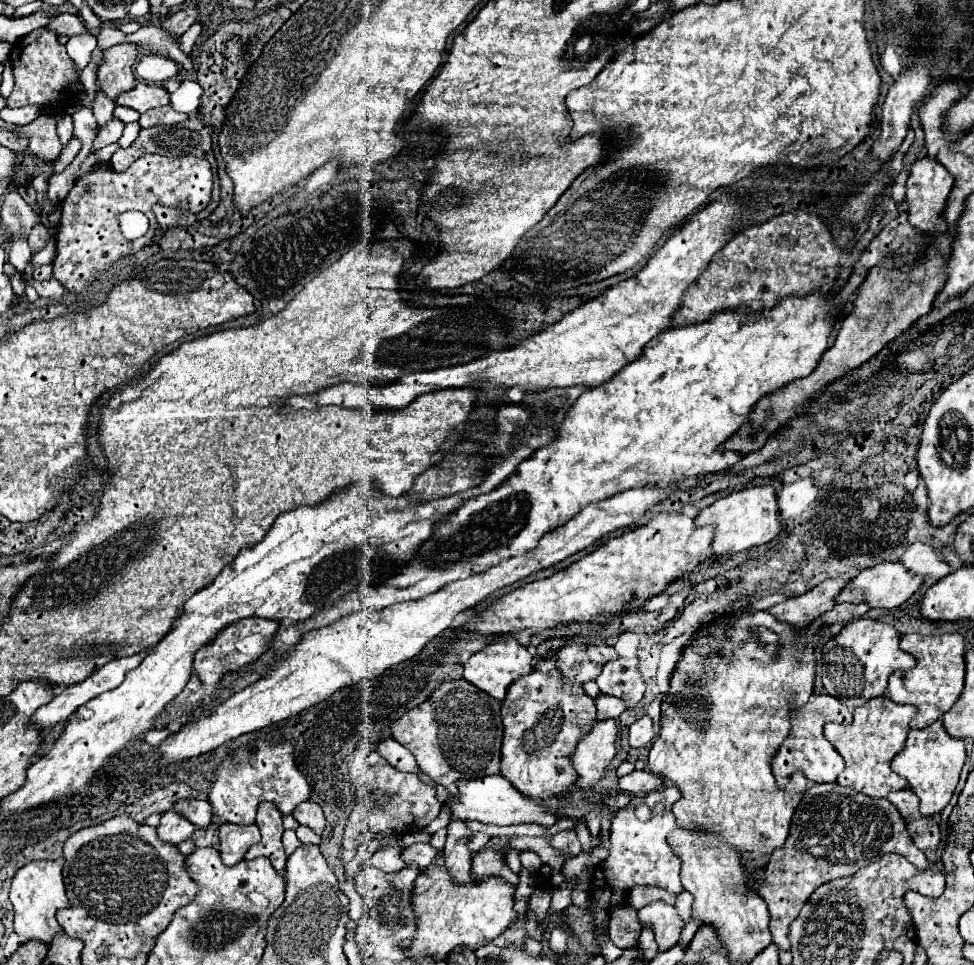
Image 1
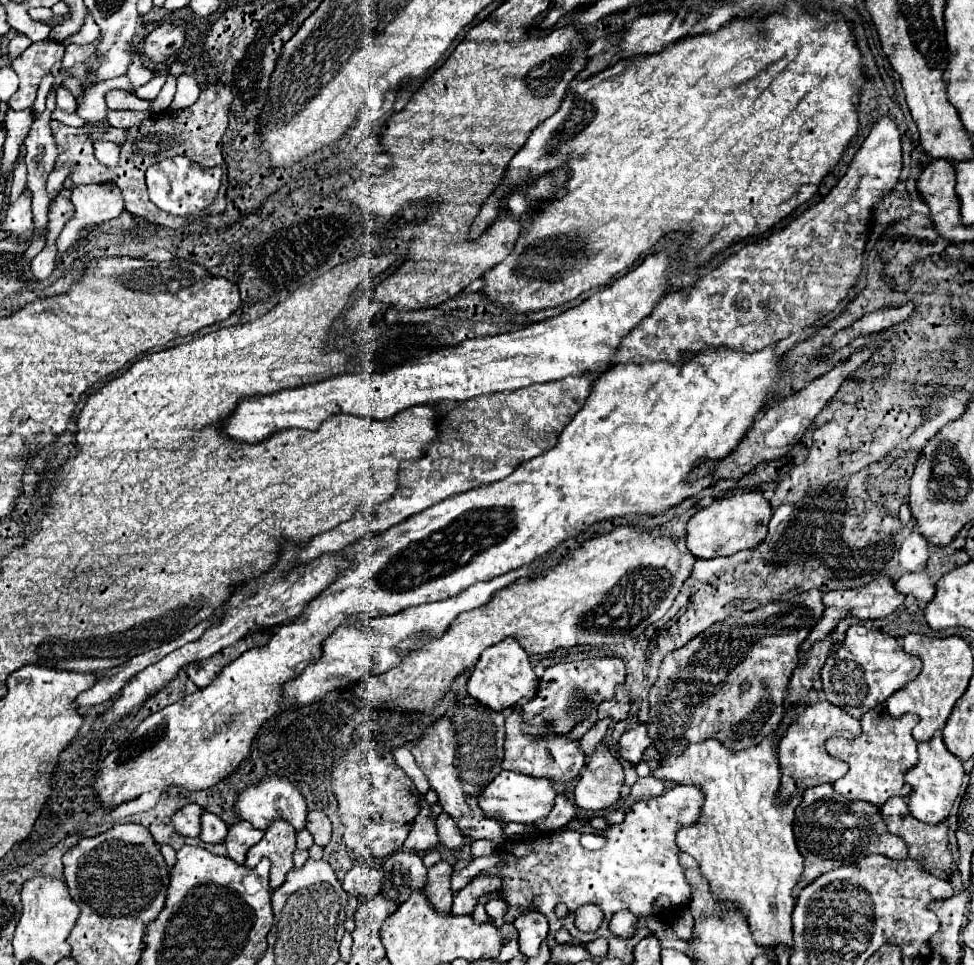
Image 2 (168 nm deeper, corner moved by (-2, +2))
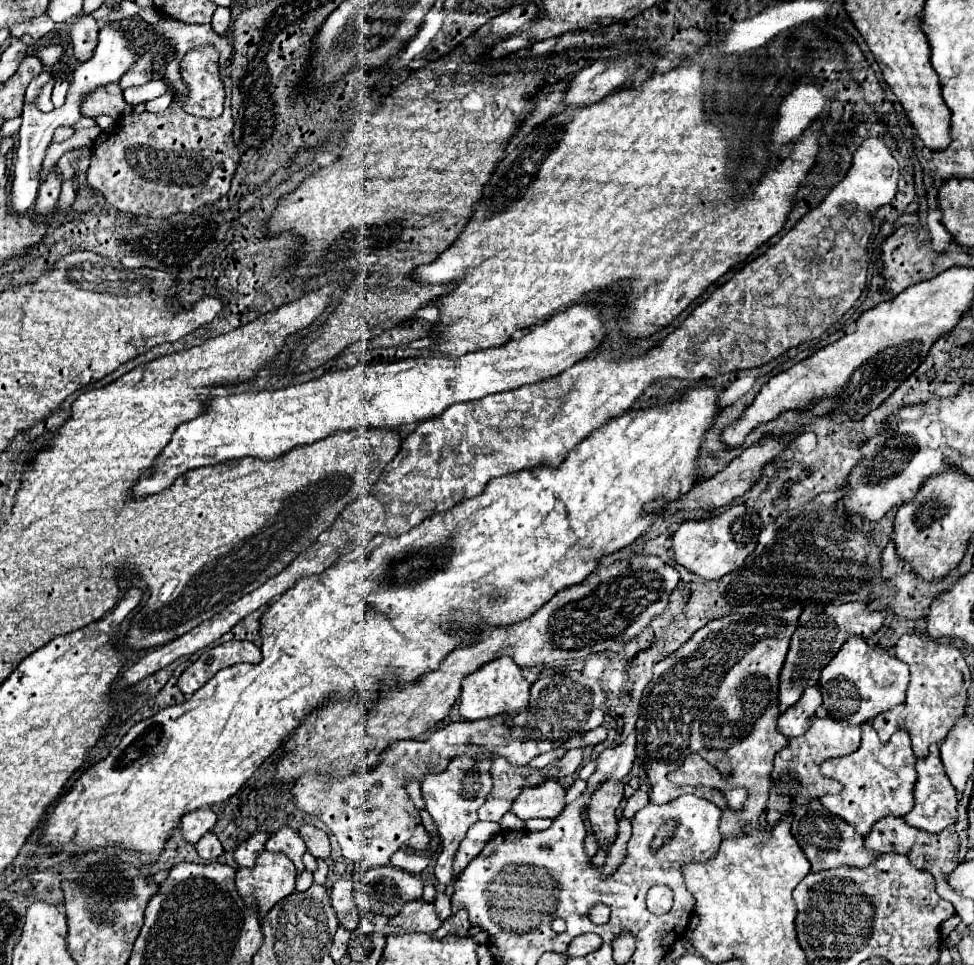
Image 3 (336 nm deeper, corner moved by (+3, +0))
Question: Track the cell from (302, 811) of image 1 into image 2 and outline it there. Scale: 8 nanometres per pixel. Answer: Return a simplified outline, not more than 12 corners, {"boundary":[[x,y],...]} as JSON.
{"boundary":[[323,812],[307,814],[307,830],[319,846],[331,840],[331,822]]}

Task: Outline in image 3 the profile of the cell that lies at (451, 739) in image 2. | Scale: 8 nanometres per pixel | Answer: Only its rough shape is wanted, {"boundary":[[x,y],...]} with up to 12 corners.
{"boundary":[[490,754],[420,780],[442,838],[436,880],[454,893],[454,856],[492,792]]}

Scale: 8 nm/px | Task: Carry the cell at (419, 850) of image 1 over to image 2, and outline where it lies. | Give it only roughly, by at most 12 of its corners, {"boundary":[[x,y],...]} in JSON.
{"boundary":[[415,852],[381,862],[381,894],[403,904],[427,882]]}

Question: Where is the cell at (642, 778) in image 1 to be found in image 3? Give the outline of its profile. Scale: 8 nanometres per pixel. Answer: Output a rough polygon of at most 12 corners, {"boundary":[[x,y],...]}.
{"boundary":[[638,788],[624,808],[624,816],[632,818],[648,804],[648,790]]}

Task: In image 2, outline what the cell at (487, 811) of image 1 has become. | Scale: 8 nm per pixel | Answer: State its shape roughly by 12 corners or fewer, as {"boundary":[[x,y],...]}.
{"boundary":[[501,770],[479,804],[489,818],[533,824],[555,806],[545,778]]}

